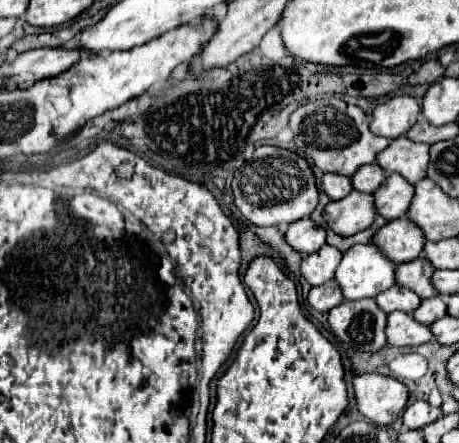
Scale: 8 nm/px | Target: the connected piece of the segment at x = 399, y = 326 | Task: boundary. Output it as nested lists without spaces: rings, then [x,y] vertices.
[[[390,313],[386,321],[386,341],[392,347],[416,347],[432,341],[426,325],[412,321],[408,313]]]

